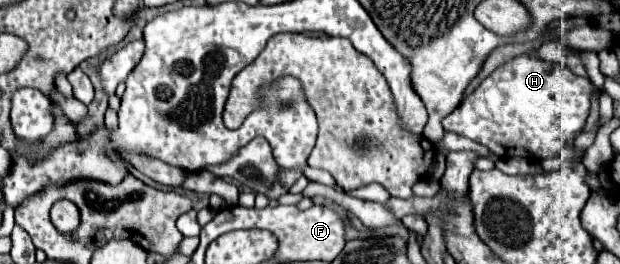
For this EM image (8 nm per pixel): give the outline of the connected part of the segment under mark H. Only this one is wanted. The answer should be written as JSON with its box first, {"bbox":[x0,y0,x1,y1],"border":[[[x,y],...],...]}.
{"bbox":[442,54,594,162],"border":[[[520,54],[498,66],[490,76],[486,76],[480,86],[470,96],[466,96],[452,114],[442,120],[442,126],[444,130],[468,136],[470,140],[484,144],[500,158],[520,156],[536,162],[542,158],[558,156],[560,150],[566,144],[570,146],[574,142],[574,136],[582,130],[590,112],[590,92],[594,88],[588,78],[580,78],[572,74],[572,70],[568,70],[566,76],[564,70],[568,68],[562,66],[562,70],[558,70],[558,64],[554,62],[546,62],[530,54]]]}

